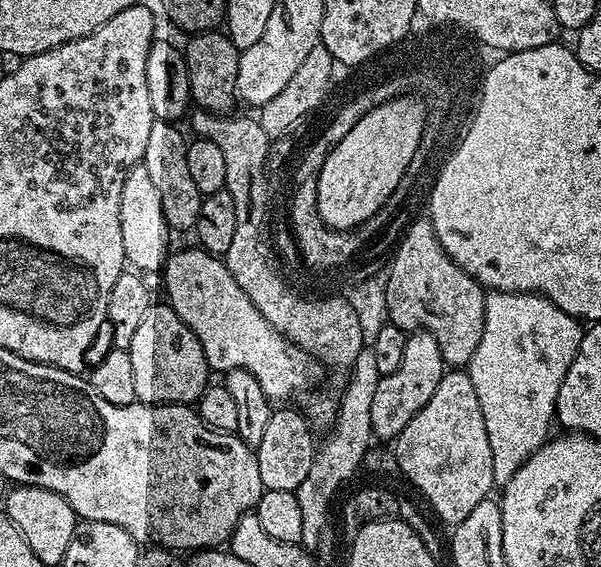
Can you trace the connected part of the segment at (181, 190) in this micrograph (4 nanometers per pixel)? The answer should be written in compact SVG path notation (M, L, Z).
M163 121L150 125L150 137L146 140L146 153L142 165L150 172L150 178L158 188L158 197L162 199L162 213L166 217L169 228L173 232L191 232L198 221L202 196L198 185L194 185L190 177L190 169L186 166L188 143L178 128L176 123Z

